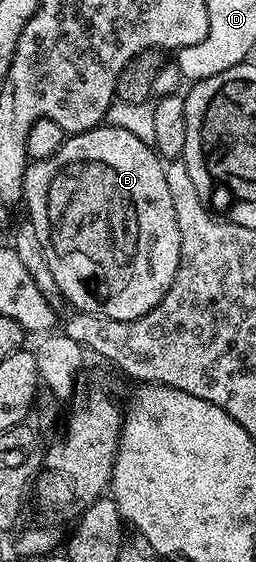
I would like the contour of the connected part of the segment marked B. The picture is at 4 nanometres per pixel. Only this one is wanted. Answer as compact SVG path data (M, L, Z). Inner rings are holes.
M109 124L95 126L81 134L65 137L64 143L51 156L43 160L29 161L24 170L23 205L28 205L27 221L34 224L34 232L38 232L38 241L42 244L42 252L46 252L46 264L50 264L50 273L54 275L54 284L58 284L63 301L68 301L72 308L86 314L101 314L103 318L129 322L135 318L146 316L166 296L180 263L180 233L178 220L174 220L174 200L170 200L170 188L164 175L165 163L151 145L143 143L126 128Z

